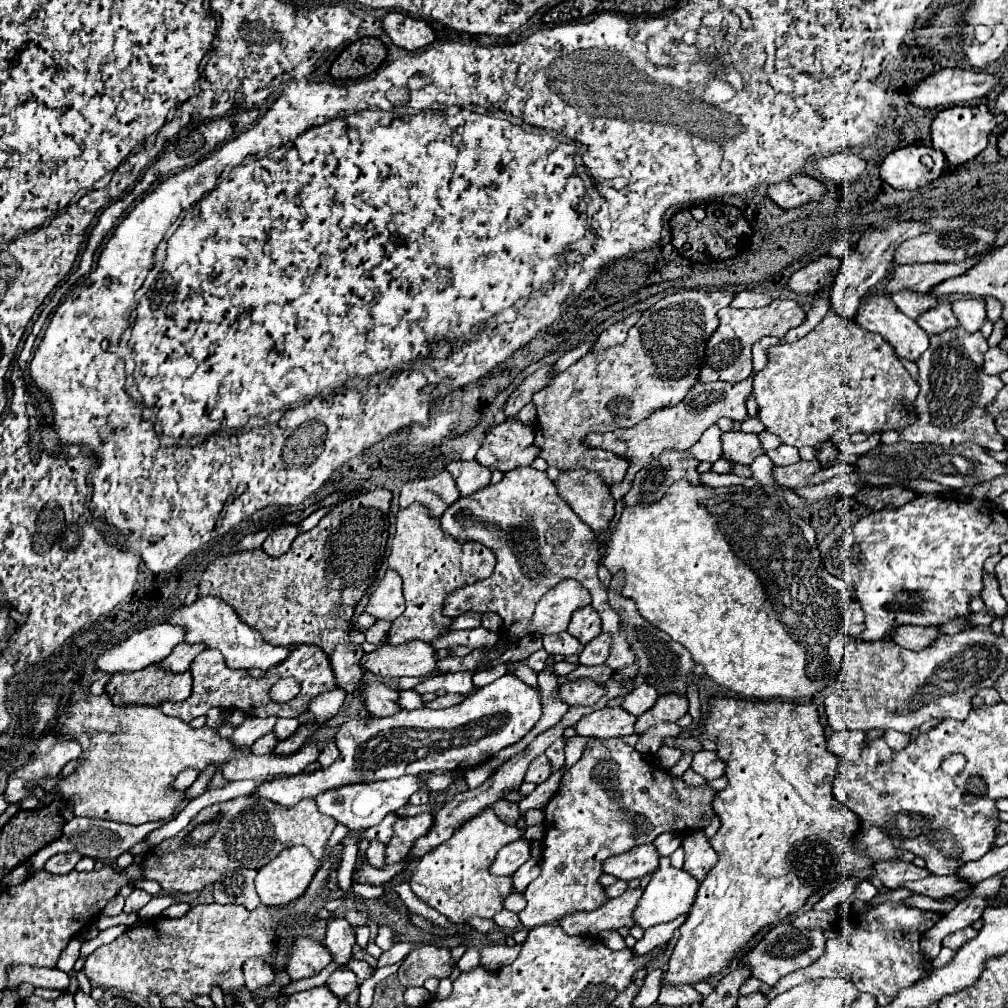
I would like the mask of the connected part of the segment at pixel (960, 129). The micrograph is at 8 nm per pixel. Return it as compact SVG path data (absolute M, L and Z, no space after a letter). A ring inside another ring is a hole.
M956 105L956 107L942 109L932 123L932 147L940 149L950 165L964 165L986 149L988 135L996 125L998 119L986 105L976 105L976 107Z

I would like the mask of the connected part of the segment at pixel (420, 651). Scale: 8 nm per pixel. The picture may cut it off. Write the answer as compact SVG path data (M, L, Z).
M410 641L410 643L398 645L398 647L384 643L376 651L366 653L360 663L362 663L362 669L368 669L382 677L422 677L424 681L428 681L428 679L440 675L438 667L436 667L436 663L438 663L436 649L424 641Z

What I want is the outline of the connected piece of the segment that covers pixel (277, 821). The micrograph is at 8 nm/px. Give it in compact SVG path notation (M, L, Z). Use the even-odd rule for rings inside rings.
M256 795L238 797L228 803L200 811L196 819L192 819L192 823L184 831L180 831L180 835L150 849L144 867L144 877L158 881L164 891L176 889L176 893L190 893L214 883L216 879L220 879L220 875L224 875L224 871L236 867L260 869L266 863L270 863L272 857L280 855L284 849L294 845L304 845L316 859L322 859L334 827L336 819L332 819L330 815L320 815L314 799L304 799L296 807L286 809ZM218 813L224 813L220 819L220 827L206 845L202 847L182 845L182 839L188 835L188 829L194 823L208 821Z

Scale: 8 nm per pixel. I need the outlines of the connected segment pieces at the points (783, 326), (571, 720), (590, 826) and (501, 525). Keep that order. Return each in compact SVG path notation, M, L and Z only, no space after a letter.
M774 299L770 305L760 309L732 309L724 307L718 313L720 325L706 345L706 359L700 369L700 381L742 381L752 373L752 345L766 335L784 337L792 327L798 327L806 321L806 311L796 301Z
M610 679L610 681L606 681L604 683L606 687L608 687L608 693L606 693L606 697L602 697L596 705L592 705L592 707L570 707L570 711L566 713L566 717L556 725L556 727L552 727L552 729L548 729L548 731L544 731L544 733L540 733L522 753L518 753L518 755L514 755L510 761L506 761L486 783L482 783L480 787L476 787L474 791L472 789L468 789L468 791L464 791L464 793L458 793L452 801L446 801L440 809L438 809L438 813L436 813L436 823L434 823L434 827L430 829L430 833L428 835L424 835L424 837L420 837L418 841L416 841L416 845L414 845L414 849L410 851L410 857L416 861L416 859L420 859L424 853L428 853L428 851L432 851L434 847L438 847L440 843L444 843L444 841L448 841L450 837L452 837L452 833L454 833L454 829L458 829L460 825L464 825L466 821L470 821L472 817L476 817L476 813L480 813L480 811L484 811L484 809L488 809L488 807L492 807L496 801L500 801L500 799L504 799L504 795L506 793L512 793L512 791L518 791L520 789L520 785L524 783L524 775L526 775L526 771L528 771L528 765L538 757L538 755L542 755L556 739L560 739L562 737L562 733L564 733L564 729L566 727L572 727L582 715L586 715L586 713L592 713L592 711L596 711L596 709L600 709L600 707L604 707L610 699L614 699L614 697L618 697L618 695L624 695L626 691L628 691L628 687L620 687L614 679Z
M598 739L592 741L578 763L574 763L564 779L558 793L550 799L550 803L544 809L544 849L542 849L542 873L538 879L534 879L526 891L524 897L528 899L528 905L524 911L518 913L524 927L532 929L538 925L554 923L560 917L576 911L596 911L606 901L606 889L600 885L600 877L604 875L604 861L612 855L620 855L624 851L630 851L638 845L654 843L654 839L662 833L692 833L706 827L716 815L712 803L716 799L718 791L708 787L708 783L700 787L692 787L684 783L682 777L674 777L672 773L656 767L650 759L646 759L640 751L634 747L622 743L616 739Z
M534 467L508 471L498 485L488 485L468 497L460 497L444 511L440 523L454 539L478 541L496 555L496 569L488 579L476 581L448 595L444 603L446 615L458 617L466 611L494 611L502 617L508 637L524 637L534 607L542 595L564 579L578 579L592 593L592 605L600 615L602 631L608 631L614 637L606 665L618 671L624 665L634 663L630 645L620 633L620 617L614 609L610 609L606 597L608 589L598 577L600 545L596 535L586 523L582 523L572 507L560 499L546 471L538 471Z

